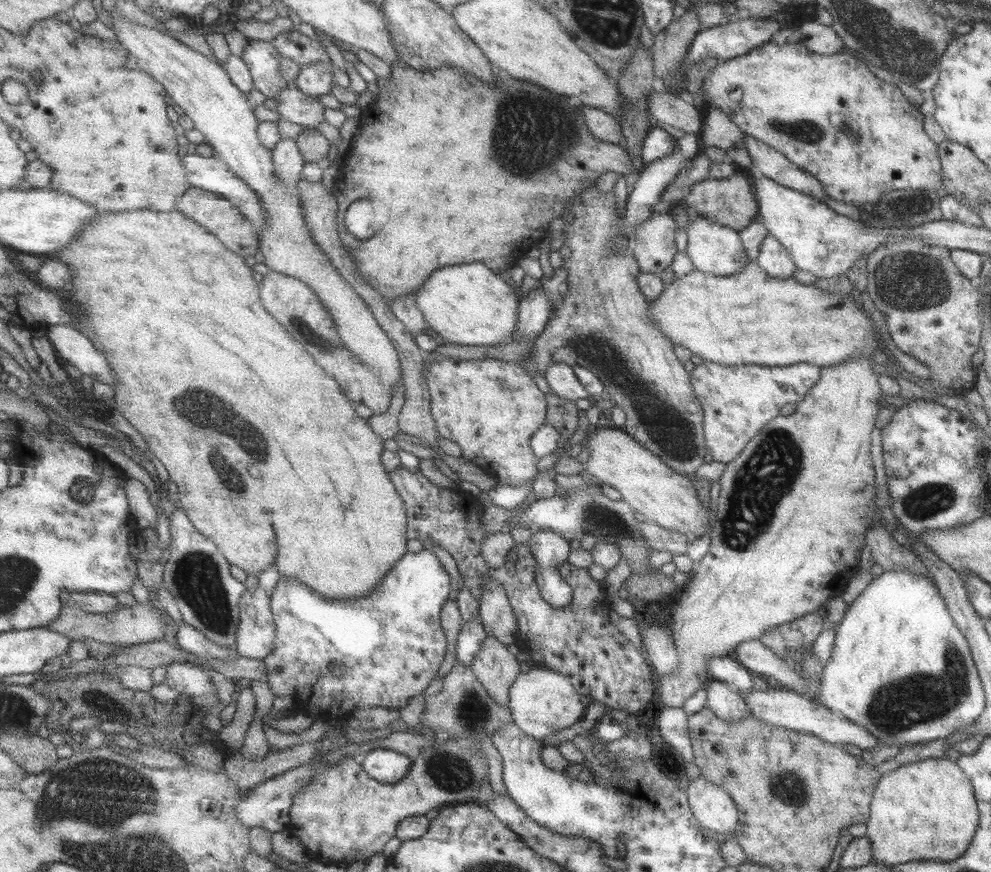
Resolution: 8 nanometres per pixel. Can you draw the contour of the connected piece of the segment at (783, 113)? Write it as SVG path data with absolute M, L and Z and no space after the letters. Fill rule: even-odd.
M798 42L798 44L786 43L784 46L766 43L754 48L744 56L736 56L720 62L719 66L713 68L712 72L709 72L705 78L703 96L706 104L710 106L709 108L718 107L721 111L724 111L733 120L733 123L737 124L740 130L743 130L744 134L753 136L760 142L766 143L769 147L775 148L784 156L787 156L788 160L791 160L798 168L813 174L820 180L820 185L824 187L826 196L838 202L860 207L865 202L875 203L880 196L888 194L888 192L905 189L938 191L944 180L941 158L939 157L939 144L926 134L923 121L925 116L922 115L919 107L910 104L910 101L903 95L898 83L890 83L878 78L874 72L871 72L866 67L867 63L864 59L854 58L854 56L842 52L831 56L816 54L803 46L801 42ZM734 90L742 90L740 100L734 101L730 99L730 92L734 92Z

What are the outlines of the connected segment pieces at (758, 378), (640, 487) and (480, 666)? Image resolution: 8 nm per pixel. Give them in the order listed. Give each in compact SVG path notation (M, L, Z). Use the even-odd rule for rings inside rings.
M702 361L691 372L693 392L704 412L708 459L728 464L756 437L762 428L773 419L778 419L781 409L789 403L798 404L820 380L821 369L812 363L788 366L764 366L739 364L724 366Z
M608 425L596 427L590 432L588 444L584 447L591 453L586 466L600 484L614 487L621 499L641 512L646 521L661 528L682 532L690 538L696 537L696 540L709 532L710 508L700 504L693 477L672 470L650 449L644 448L630 433L626 433L624 428Z
M492 634L488 638L472 668L502 706L511 706L513 684L522 674L520 660L497 636Z

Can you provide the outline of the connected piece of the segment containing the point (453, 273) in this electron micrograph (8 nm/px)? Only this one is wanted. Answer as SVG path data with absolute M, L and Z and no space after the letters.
M486 263L458 264L442 268L416 293L418 304L433 330L445 341L474 346L512 342L519 324L522 297Z

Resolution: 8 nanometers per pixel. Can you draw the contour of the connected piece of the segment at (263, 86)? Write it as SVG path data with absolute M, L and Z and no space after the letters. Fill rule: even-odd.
M249 41L243 57L253 72L256 88L267 97L276 99L281 92L296 85L285 77L283 62L286 57L272 41Z

